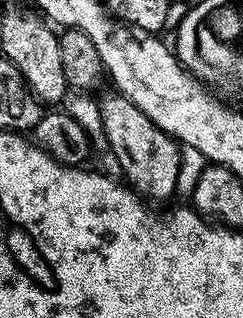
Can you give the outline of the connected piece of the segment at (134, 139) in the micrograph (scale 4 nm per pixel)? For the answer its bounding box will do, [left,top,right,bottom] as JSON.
[98,92,181,202]

